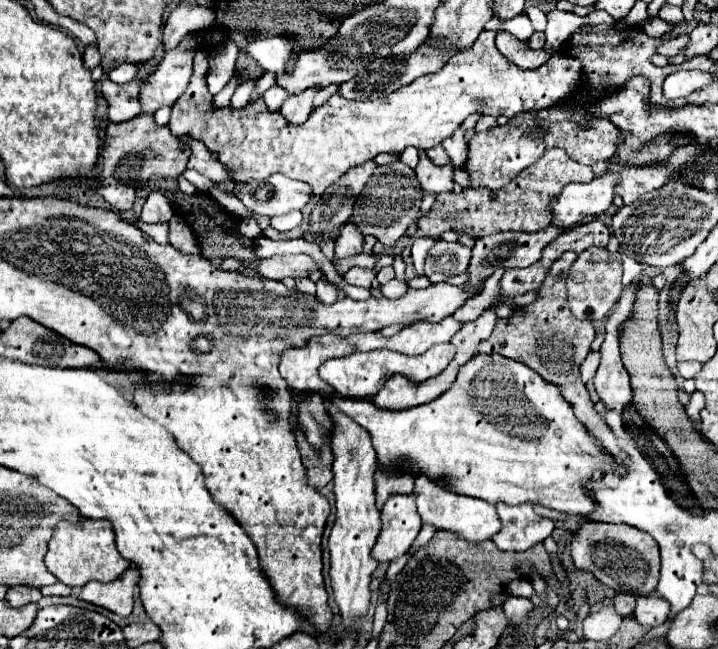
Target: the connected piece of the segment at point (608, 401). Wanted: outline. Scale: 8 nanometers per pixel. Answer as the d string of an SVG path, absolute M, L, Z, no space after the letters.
M635 279L633 283L627 285L627 289L623 291L623 297L617 301L613 313L607 317L607 325L605 325L605 341L601 345L601 363L599 363L599 369L597 369L597 375L595 375L595 389L601 397L601 401L605 403L607 409L615 409L615 411L623 411L629 403L631 403L631 385L629 385L629 373L627 369L623 367L623 361L621 361L621 353L619 353L619 329L625 325L625 321L629 321L629 315L633 315L633 301L635 301L635 293L637 289L643 285L641 279Z

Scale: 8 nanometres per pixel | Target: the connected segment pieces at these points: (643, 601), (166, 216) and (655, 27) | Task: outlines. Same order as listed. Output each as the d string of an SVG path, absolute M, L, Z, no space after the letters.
M657 595L637 597L633 617L643 627L657 627L667 619L667 615L669 615L669 601L665 601L663 597L657 597Z
M151 191L145 205L143 205L141 221L161 223L161 221L169 221L171 217L173 217L173 207L171 207L169 199L159 191Z
M658 16L647 18L644 23L639 24L639 27L650 37L662 37L665 33L669 33L673 29L670 23L662 20Z

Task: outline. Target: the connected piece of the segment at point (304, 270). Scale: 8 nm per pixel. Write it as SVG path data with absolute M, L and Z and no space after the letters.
M289 255L289 257L269 257L263 259L259 265L253 265L265 279L285 279L285 277L309 277L313 271L317 271L317 261L311 255Z

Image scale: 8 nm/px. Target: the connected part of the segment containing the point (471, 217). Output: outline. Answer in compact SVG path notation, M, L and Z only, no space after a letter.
M549 149L535 165L523 169L509 185L503 189L491 191L485 187L465 187L461 193L447 191L439 195L429 213L417 225L417 237L433 237L439 239L445 231L467 233L475 239L493 235L499 231L541 231L545 229L553 215L549 213L549 201L561 193L567 183L573 181L591 181L593 169L585 167L571 157L563 149Z

